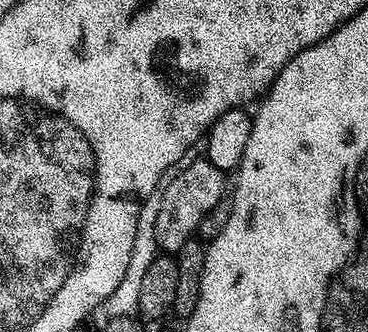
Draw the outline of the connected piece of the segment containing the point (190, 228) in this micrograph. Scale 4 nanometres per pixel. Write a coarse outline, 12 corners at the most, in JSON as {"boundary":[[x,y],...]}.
{"boundary":[[205,160],[161,191],[156,244],[174,256],[223,201],[228,182]]}

